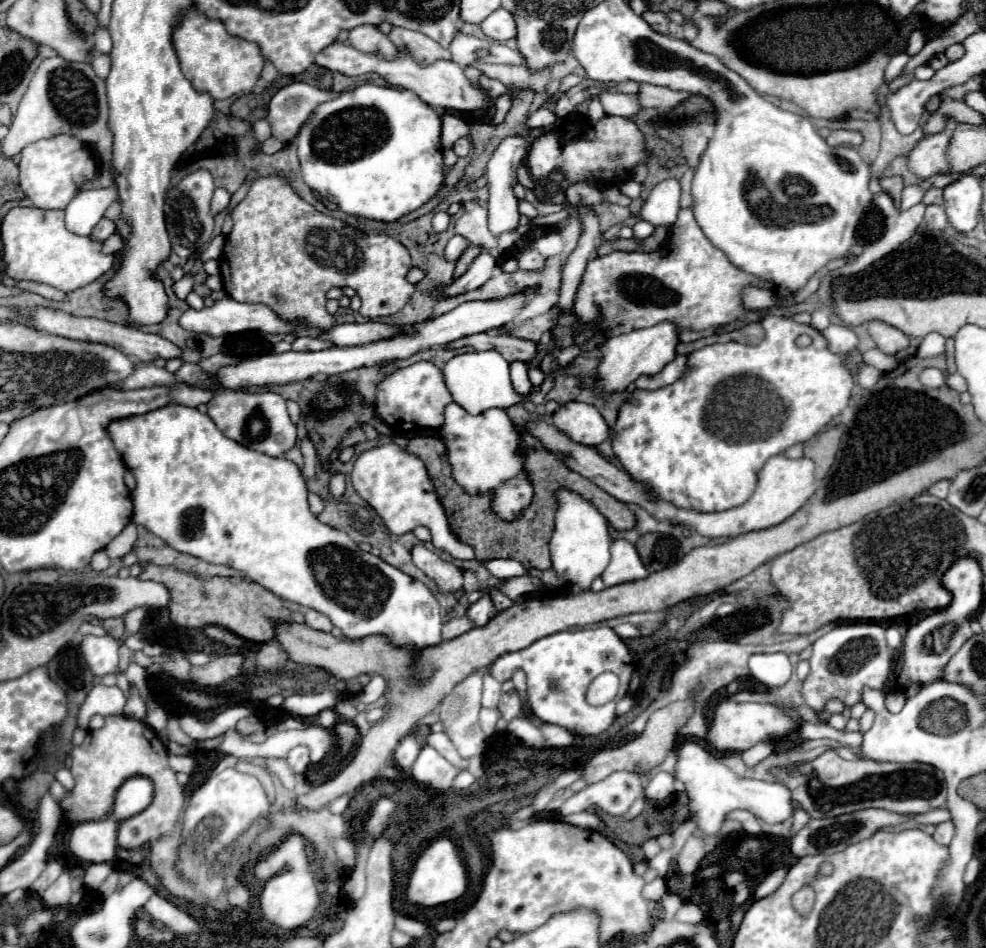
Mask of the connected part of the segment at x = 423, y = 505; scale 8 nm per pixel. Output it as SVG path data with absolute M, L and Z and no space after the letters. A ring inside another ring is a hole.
M396 443L378 445L358 455L350 479L354 491L382 517L390 533L404 535L424 525L432 531L436 549L446 551L454 559L474 559L472 547L464 545L464 541L460 541L456 533L448 529L448 517L444 517L444 507L440 505L436 491L432 489L432 481L420 457L412 457L412 453L398 447Z

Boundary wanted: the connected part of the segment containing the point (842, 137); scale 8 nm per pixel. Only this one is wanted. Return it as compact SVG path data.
M832 131L826 137L826 143L832 145L832 147L838 147L838 145L860 145L862 143L862 135L856 133L856 131Z

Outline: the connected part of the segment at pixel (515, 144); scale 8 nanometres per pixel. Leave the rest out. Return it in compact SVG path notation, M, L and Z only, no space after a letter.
M510 135L500 141L500 145L492 151L490 161L486 165L486 177L488 177L488 189L490 189L490 199L488 199L488 221L490 221L490 231L494 235L502 235L506 231L514 231L518 227L518 199L514 195L514 185L518 183L516 171L524 165L524 159L528 155L530 139L522 135Z

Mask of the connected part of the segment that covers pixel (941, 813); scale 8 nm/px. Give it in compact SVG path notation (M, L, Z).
M944 807L944 809L932 809L932 811L924 813L924 815L914 815L914 819L920 821L920 823L934 823L934 825L938 825L938 823L942 823L942 821L952 821L952 815L950 815L950 811Z

